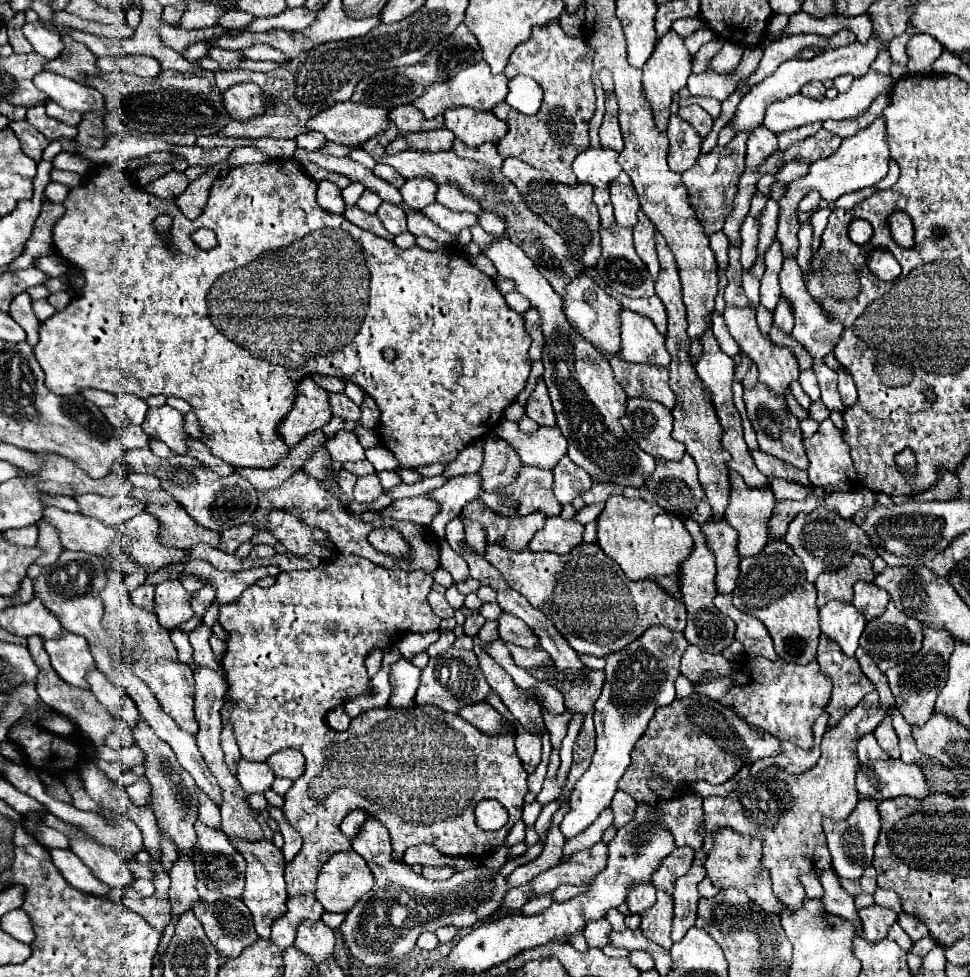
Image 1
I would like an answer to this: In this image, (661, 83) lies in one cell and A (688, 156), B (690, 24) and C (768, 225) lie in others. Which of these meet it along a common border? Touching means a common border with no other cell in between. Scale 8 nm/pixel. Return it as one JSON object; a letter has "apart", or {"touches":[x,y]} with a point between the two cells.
{"A":{"touches":[668,122]},"B":{"touches":[676,33]},"C":"apart"}

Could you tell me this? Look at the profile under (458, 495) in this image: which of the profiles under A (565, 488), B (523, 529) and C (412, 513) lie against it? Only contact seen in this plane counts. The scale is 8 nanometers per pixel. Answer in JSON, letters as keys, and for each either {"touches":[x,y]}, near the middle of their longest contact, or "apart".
{"A":"apart","B":{"touches":[467,504]},"C":{"touches":[437,510]}}

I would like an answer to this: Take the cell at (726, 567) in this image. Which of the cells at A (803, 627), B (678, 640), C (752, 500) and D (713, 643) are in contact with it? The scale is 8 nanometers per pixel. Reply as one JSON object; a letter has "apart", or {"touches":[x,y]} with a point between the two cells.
{"A":{"touches":[737,576]},"B":"apart","C":{"touches":[737,536]},"D":{"touches":[713,557]}}

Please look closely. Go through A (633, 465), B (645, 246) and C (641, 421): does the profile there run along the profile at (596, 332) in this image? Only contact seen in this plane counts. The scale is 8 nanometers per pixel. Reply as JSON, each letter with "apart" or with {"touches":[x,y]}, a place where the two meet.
{"A":{"touches":[574,327]},"B":"apart","C":"apart"}

